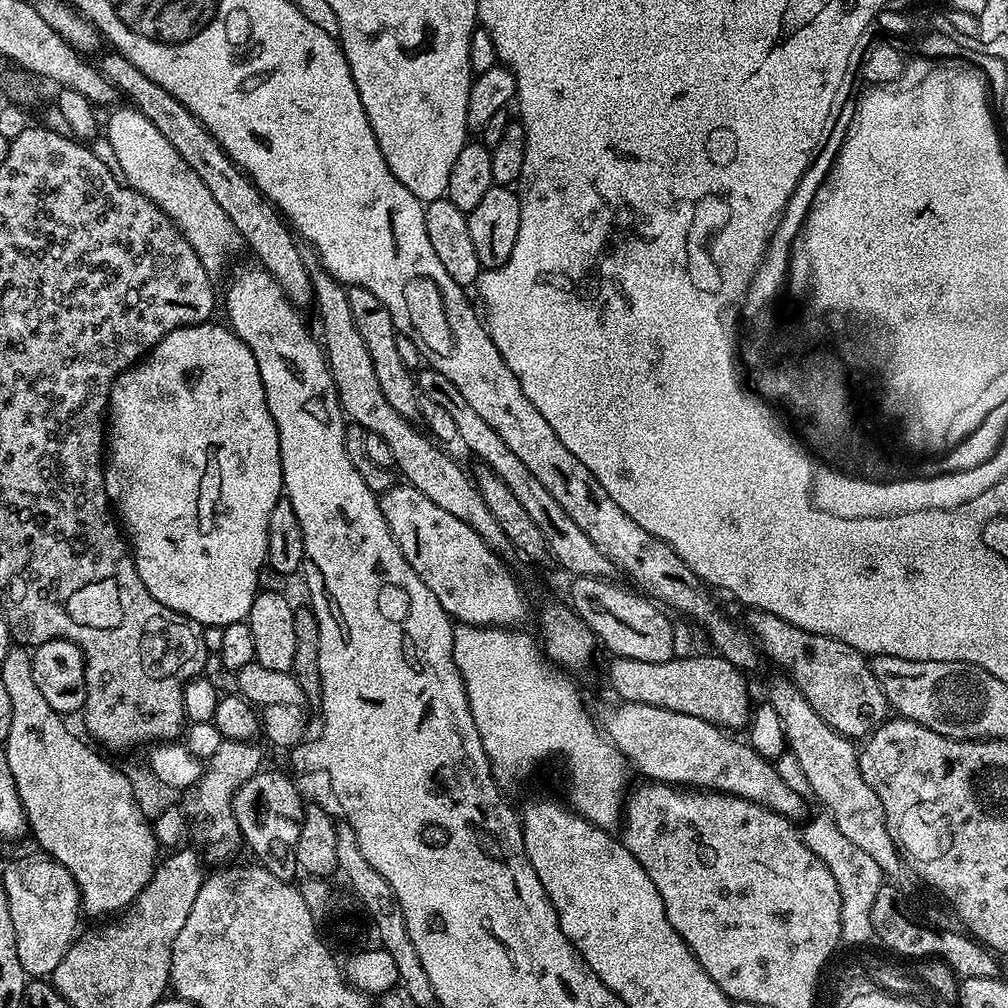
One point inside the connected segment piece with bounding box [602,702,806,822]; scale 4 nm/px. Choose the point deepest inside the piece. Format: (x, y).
(666, 747)

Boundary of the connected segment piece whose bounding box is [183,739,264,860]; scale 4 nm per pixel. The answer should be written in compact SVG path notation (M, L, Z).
M221 739L218 750L214 750L214 754L206 762L203 769L203 776L193 785L187 793L188 804L183 805L185 817L190 821L190 832L197 836L200 840L208 840L208 844L212 847L212 852L218 859L224 860L236 847L241 847L242 839L238 822L235 821L232 803L234 802L236 791L247 782L248 779L254 778L256 772L260 771L264 763L264 752L259 748L259 743L251 740L226 740Z

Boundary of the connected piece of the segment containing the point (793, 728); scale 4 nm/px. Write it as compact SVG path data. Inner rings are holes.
M781 677L771 682L766 702L776 710L781 720L787 749L797 757L807 789L825 806L823 809L838 830L869 855L883 875L894 878L892 876L902 870L902 861L886 828L886 810L878 794L870 789L862 775L857 745L854 746L855 743L849 737L830 727L789 677Z

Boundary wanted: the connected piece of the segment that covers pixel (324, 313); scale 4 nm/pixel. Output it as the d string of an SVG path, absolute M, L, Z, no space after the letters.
M304 246L301 247L300 253L302 262L310 274L314 309L316 308L320 314L319 335L322 337L324 354L328 357L328 369L332 371L334 386L345 417L364 429L365 433L378 435L388 442L393 454L395 471L399 475L401 472L404 475L401 477L407 483L422 490L422 494L426 494L430 502L442 506L442 510L454 514L454 518L466 522L466 526L470 526L470 530L475 530L478 538L482 538L482 542L486 542L486 546L490 546L494 554L501 556L505 564L515 565L518 553L483 501L473 477L467 471L464 473L463 466L454 457L447 456L444 453L447 451L433 440L427 431L419 427L416 429L417 425L413 421L402 418L402 414L398 414L398 410L394 410L394 406L386 402L382 386L378 386L378 378L374 374L370 350L366 350L366 342L362 334L358 334L358 326L354 326L354 313L350 310L348 288L325 270L320 256L314 249Z

